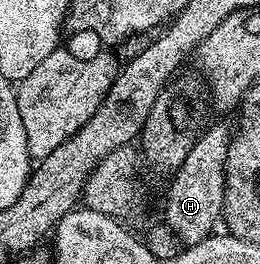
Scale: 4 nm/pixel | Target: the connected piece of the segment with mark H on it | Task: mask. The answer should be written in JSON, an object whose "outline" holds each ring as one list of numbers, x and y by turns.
{"outline":[[210,126,203,134,197,135,193,148,184,156,184,164,169,179,170,187,166,190,166,218,164,224,174,233,183,247,200,244,209,234,215,233,222,216,224,204,224,184,226,183,226,157,232,137,231,127]]}

